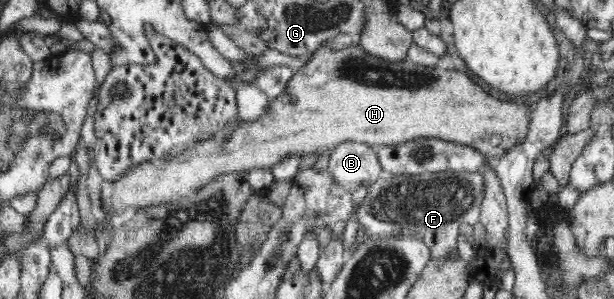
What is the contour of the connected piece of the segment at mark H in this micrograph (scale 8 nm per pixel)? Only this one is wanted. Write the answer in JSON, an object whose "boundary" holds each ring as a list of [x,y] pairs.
{"boundary":[[[327,42],[321,44],[313,54],[311,54],[309,60],[303,67],[291,77],[291,81],[287,82],[287,89],[283,95],[269,100],[269,107],[267,107],[267,115],[263,115],[261,119],[247,121],[244,120],[229,139],[225,139],[221,134],[214,135],[212,137],[206,138],[205,140],[198,140],[193,142],[189,147],[177,152],[175,154],[169,154],[167,159],[163,161],[152,162],[144,161],[135,164],[132,168],[127,168],[116,180],[113,182],[113,190],[109,199],[103,199],[103,205],[100,212],[105,210],[107,218],[113,218],[124,213],[127,209],[140,209],[141,212],[147,210],[148,208],[153,208],[155,206],[164,206],[173,201],[179,201],[178,197],[183,197],[191,191],[199,190],[205,186],[210,180],[213,180],[216,176],[225,175],[225,173],[239,173],[239,171],[255,171],[255,169],[272,169],[273,165],[277,165],[281,159],[289,156],[299,156],[303,157],[309,154],[317,154],[318,156],[325,153],[330,153],[337,145],[347,141],[355,141],[363,144],[368,144],[371,147],[377,148],[381,146],[395,146],[398,144],[403,144],[409,141],[414,141],[415,139],[422,138],[436,138],[445,142],[454,142],[460,145],[467,145],[473,147],[475,150],[479,150],[482,154],[490,157],[492,160],[497,159],[499,156],[504,156],[509,149],[512,149],[515,145],[522,143],[527,137],[529,130],[530,118],[529,118],[529,107],[524,105],[524,103],[512,101],[512,99],[502,100],[501,98],[493,97],[489,95],[477,83],[474,83],[469,79],[465,73],[461,71],[456,71],[453,69],[441,69],[438,66],[435,68],[425,67],[423,65],[418,65],[417,63],[412,63],[407,61],[397,61],[397,63],[392,63],[391,61],[384,61],[376,55],[371,55],[369,52],[363,50],[361,46],[355,46],[351,44],[350,46],[335,50],[333,47],[327,46]]]}

